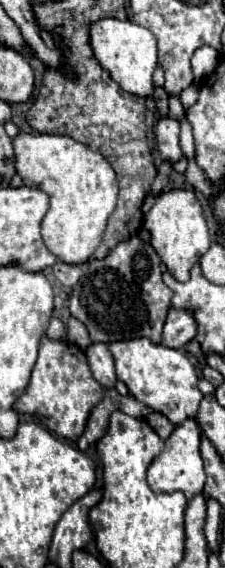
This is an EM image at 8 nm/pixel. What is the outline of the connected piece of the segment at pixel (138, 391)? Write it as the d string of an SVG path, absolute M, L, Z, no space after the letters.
M144 337L126 343L110 343L108 347L114 355L116 375L126 383L132 397L136 397L152 411L166 415L172 425L180 425L184 423L184 419L196 417L198 405L204 395L198 389L198 375L186 353L164 345L154 345Z

